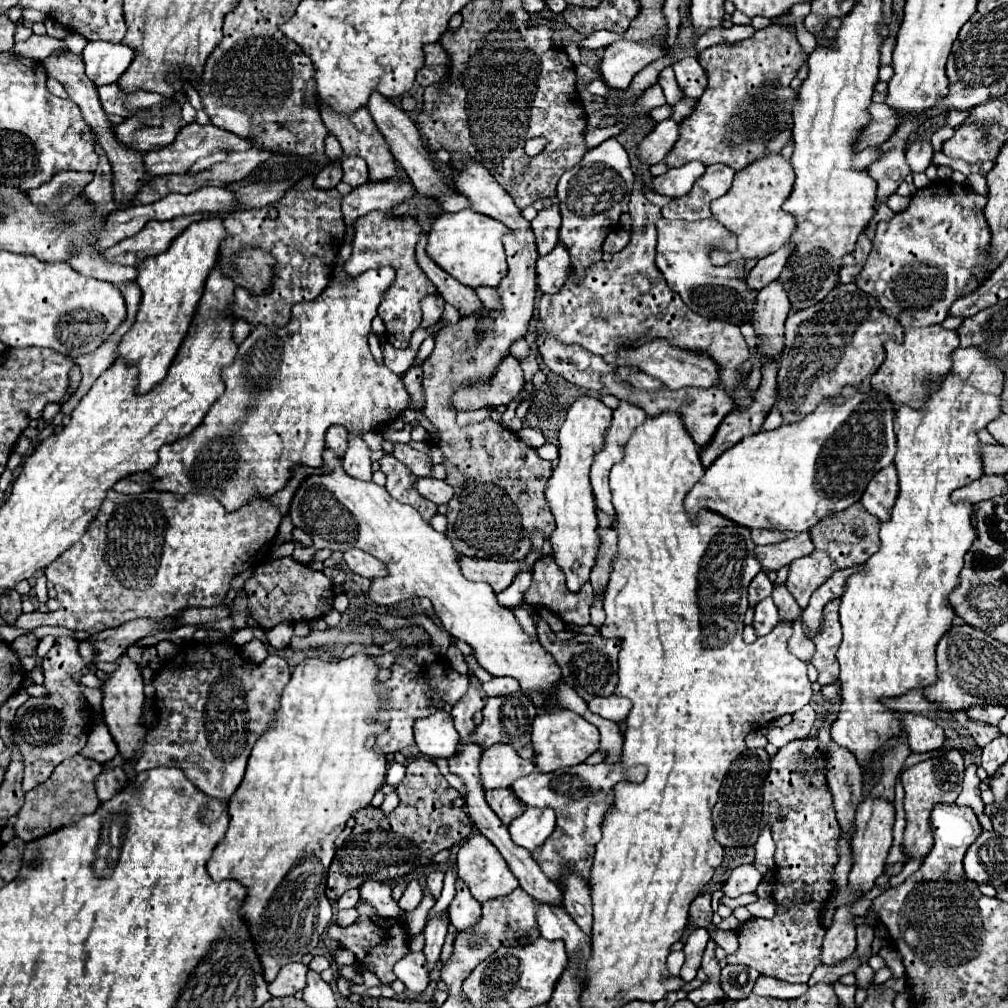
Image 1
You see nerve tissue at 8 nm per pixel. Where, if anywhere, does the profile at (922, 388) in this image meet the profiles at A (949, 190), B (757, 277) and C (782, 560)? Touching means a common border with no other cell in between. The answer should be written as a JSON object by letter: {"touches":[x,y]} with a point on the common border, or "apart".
{"A":{"touches":[922,326]},"B":"apart","C":"apart"}

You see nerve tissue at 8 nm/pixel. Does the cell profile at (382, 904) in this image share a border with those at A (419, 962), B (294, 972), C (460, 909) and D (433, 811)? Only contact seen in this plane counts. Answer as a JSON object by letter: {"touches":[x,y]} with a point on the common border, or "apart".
{"A":"apart","B":"apart","C":"apart","D":{"touches":[372,879]}}

